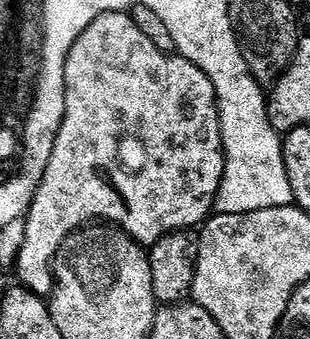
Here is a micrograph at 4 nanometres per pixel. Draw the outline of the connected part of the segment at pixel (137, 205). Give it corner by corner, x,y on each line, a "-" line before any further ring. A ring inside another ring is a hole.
112,22
102,34
91,35
86,41
76,43
67,59
67,96
65,97
65,109
63,125
59,131
55,143
54,158
48,165
46,175
40,183
35,197
31,202
23,228
26,233
25,244
17,260
20,269
19,275
22,286
33,289
40,297
47,297
53,291
53,264
58,258
59,249
67,237
83,228
85,225
100,219
103,223
116,223
120,232
126,233
135,243
144,248
162,244
163,240
174,236
176,233
191,233
194,227
199,227
211,215
211,210
217,207
219,187
222,185
222,177
225,173
226,157
223,155
221,125
219,124
218,106
215,102
213,85
205,73
201,73
193,64
186,61
174,63
169,56
159,51
158,47
137,27
131,23

